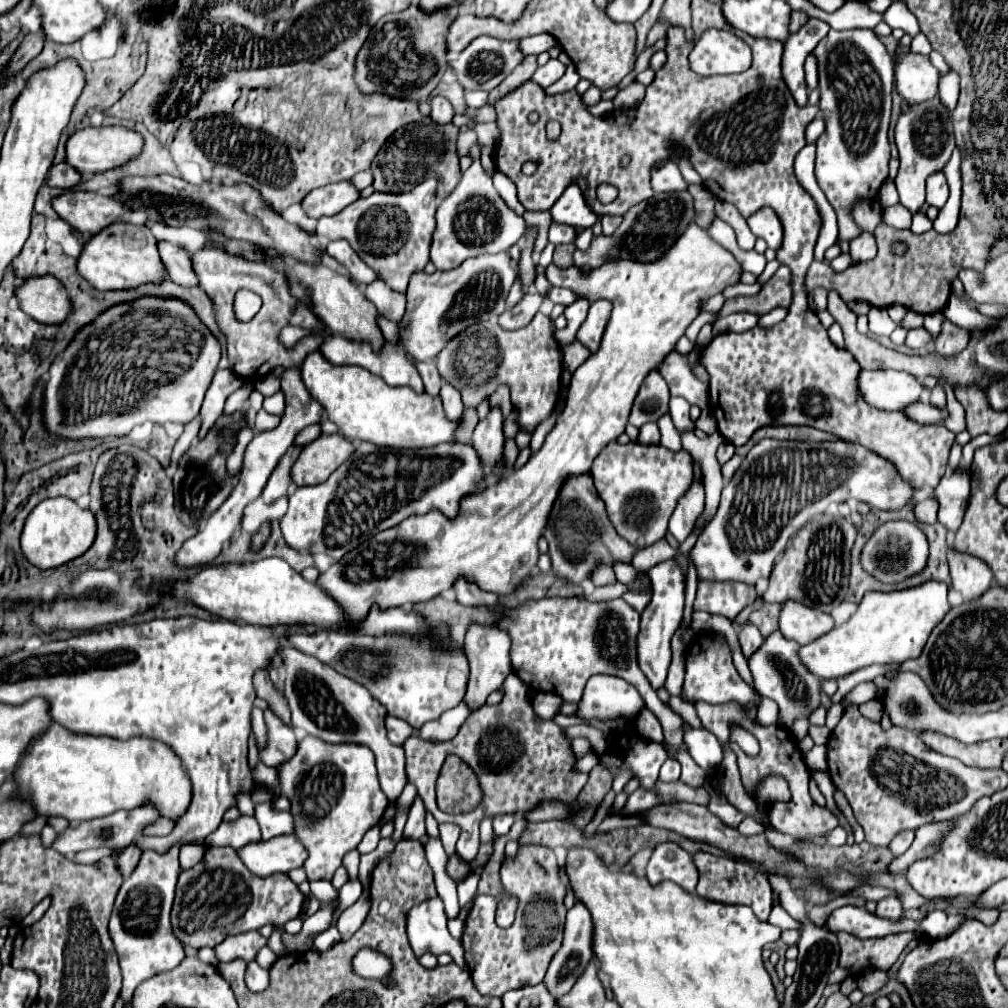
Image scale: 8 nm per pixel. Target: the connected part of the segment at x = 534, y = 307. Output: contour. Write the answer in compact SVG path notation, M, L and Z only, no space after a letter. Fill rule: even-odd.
M531 292L525 294L515 308L509 308L509 310L505 310L499 316L501 328L503 330L519 330L519 328L525 328L533 320L533 316L537 314L541 302L543 302L543 298L537 292L535 294L531 294Z

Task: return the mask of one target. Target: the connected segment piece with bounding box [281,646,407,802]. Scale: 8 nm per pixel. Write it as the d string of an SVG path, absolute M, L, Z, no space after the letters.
M291 646L281 648L281 658L287 668L285 698L293 714L293 728L303 730L309 736L321 738L329 744L353 742L369 746L377 760L377 772L381 790L391 802L397 802L399 794L407 784L405 776L405 754L401 746L393 746L385 730L385 708L365 690L365 686L355 684L351 678L337 674L331 666L325 666L317 658L303 654Z

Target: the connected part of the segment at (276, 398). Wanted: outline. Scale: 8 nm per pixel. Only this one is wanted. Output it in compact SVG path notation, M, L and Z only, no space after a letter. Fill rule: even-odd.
M277 392L277 394L267 396L265 402L263 402L263 408L265 408L269 414L277 414L277 416L281 416L281 408L285 408L285 398L283 398L283 394Z

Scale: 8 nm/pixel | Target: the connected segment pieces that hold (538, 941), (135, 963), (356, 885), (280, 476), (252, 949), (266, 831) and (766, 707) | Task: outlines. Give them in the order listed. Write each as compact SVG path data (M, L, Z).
M519 848L515 858L505 856L501 862L501 882L509 894L519 900L517 918L511 928L499 928L495 924L497 900L491 896L479 896L473 900L473 908L465 918L463 950L475 988L483 994L523 988L527 984L539 984L545 976L549 958L557 952L565 926L565 884L559 878L559 864L549 848Z
M175 844L167 852L159 854L153 850L145 850L137 868L129 878L123 880L123 886L117 894L113 914L109 920L109 936L113 940L115 952L119 956L121 976L123 976L123 988L121 988L121 1000L127 1006L131 1000L133 990L153 974L169 972L177 968L183 958L185 950L179 938L173 934L169 912L175 896L175 884L179 876L179 848L181 844Z
M355 878L355 880L349 880L343 888L341 888L341 892L339 892L339 898L341 898L341 910L337 910L337 914L332 916L331 926L335 926L337 923L337 918L339 918L339 914L343 912L343 908L347 908L347 906L351 906L359 896L361 896L361 892L363 892L363 888L361 888L361 882Z
M293 444L293 446L283 454L281 462L275 466L275 470L273 470L273 474L269 476L269 482L267 482L267 486L265 486L263 494L261 494L261 498L265 498L267 504L275 502L277 498L281 498L281 496L285 496L285 494L289 494L289 492L293 490L293 482L289 482L289 470L291 470L291 466L293 466L293 462L297 460L297 456L299 456L301 450L303 450L303 446Z
M243 932L235 936L227 936L221 944L215 946L217 958L221 962L229 962L235 958L243 958L247 962L255 960L255 954L259 948L267 944L267 938L263 938L259 932Z
M271 802L257 804L255 818L257 818L259 826L261 826L263 840L293 834L293 816L291 816L291 812L281 812Z
M697 638L687 646L685 652L685 684L681 690L681 700L695 704L699 700L709 702L709 704L725 704L725 702L739 702L747 704L751 700L759 700L759 722L769 726L777 722L777 704L769 698L761 698L753 692L753 688L747 686L747 682L739 676L739 672L733 666L731 658L731 648L721 646L719 640L715 638Z

